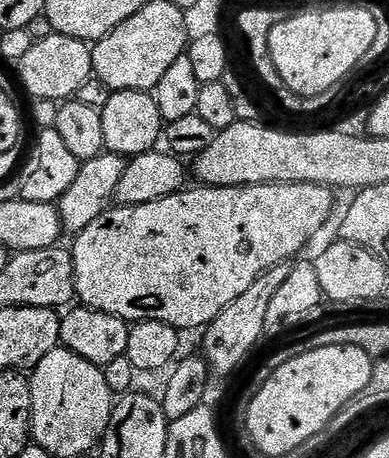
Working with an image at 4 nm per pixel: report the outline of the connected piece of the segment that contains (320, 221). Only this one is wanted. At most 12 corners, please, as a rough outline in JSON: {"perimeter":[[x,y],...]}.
{"perimeter":[[317,183],[196,185],[71,244],[76,299],[207,328],[332,215]]}

